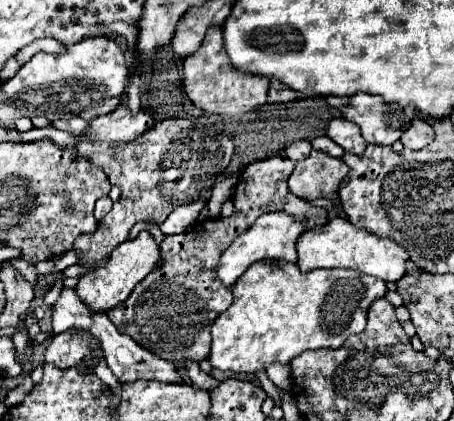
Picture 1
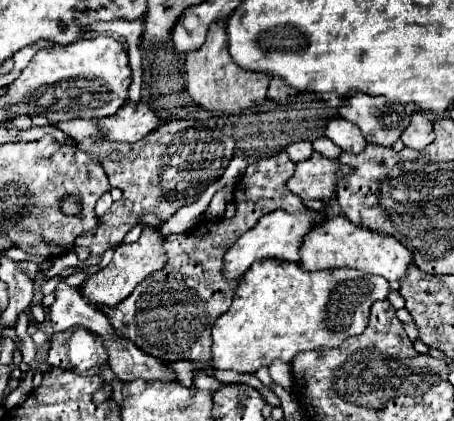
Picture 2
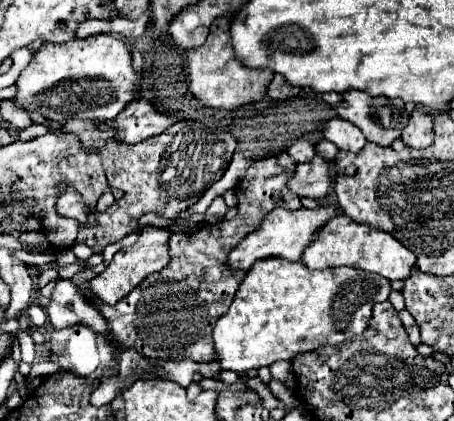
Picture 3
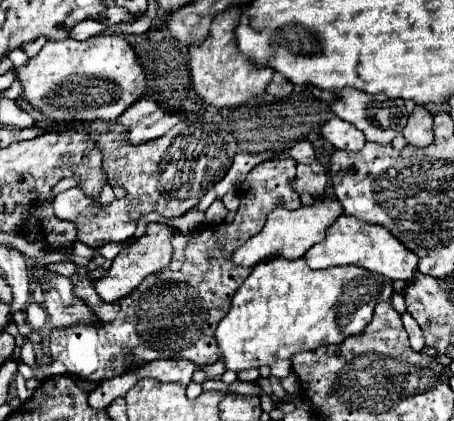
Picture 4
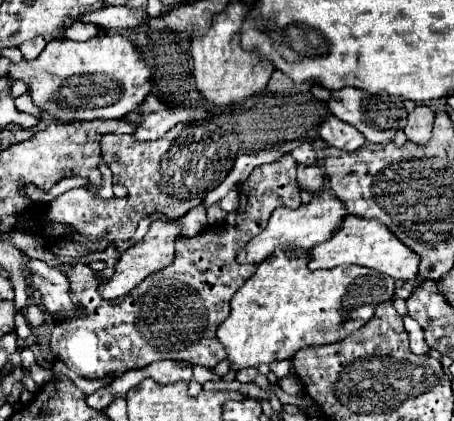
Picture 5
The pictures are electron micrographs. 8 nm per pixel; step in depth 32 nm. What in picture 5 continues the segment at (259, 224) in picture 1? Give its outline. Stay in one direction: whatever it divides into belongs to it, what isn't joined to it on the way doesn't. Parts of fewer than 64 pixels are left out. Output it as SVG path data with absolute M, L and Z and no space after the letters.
M328 190L320 192L318 196L312 198L312 202L302 204L296 210L280 206L280 208L276 208L272 212L266 228L258 236L254 236L246 244L246 248L240 250L240 254L236 256L236 262L240 262L240 264L260 264L268 256L272 256L272 252L276 248L290 248L294 254L300 256L300 254L308 252L312 246L328 240L332 236L332 232L338 228L338 224L340 224L340 220L344 216L346 216L344 204L332 192L328 192Z

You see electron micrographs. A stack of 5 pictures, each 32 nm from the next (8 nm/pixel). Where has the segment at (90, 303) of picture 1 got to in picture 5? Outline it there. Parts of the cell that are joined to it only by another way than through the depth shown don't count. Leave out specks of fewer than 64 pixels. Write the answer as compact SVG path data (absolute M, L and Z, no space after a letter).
M158 220L158 222L152 222L152 226L148 228L148 234L132 244L130 248L126 248L124 252L120 252L120 258L118 262L114 264L114 276L100 282L98 286L98 292L104 300L116 300L120 296L126 296L132 288L136 288L146 276L154 274L154 272L160 272L162 268L170 266L172 260L174 260L174 240L180 236L180 228L172 222L166 222L166 220Z

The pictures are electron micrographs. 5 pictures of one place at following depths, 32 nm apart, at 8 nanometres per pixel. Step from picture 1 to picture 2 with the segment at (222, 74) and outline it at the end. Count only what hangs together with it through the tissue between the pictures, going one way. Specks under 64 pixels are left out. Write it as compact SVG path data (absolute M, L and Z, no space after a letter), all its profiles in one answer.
M216 22L210 26L206 42L196 52L190 52L186 56L186 82L188 82L186 90L198 106L202 106L210 112L240 114L240 112L252 108L254 104L258 104L260 100L264 102L268 84L270 84L270 76L266 76L266 80L264 80L264 74L256 74L256 72L238 68L228 54L224 22Z

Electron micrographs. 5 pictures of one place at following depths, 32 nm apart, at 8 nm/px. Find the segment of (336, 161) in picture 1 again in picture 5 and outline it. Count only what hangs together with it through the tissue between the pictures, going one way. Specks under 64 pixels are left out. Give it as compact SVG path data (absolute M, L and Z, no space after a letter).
M298 164L298 188L300 190L308 190L312 194L320 194L324 188L326 176L324 176L324 168L318 164L312 166L304 166Z

